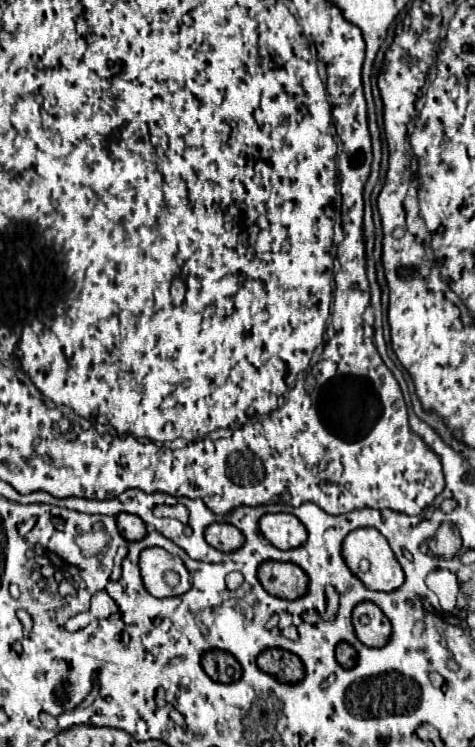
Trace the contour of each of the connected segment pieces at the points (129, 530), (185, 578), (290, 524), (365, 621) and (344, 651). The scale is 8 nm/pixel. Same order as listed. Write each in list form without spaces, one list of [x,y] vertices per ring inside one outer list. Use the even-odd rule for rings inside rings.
[[[120,513],[116,517],[116,523],[118,523],[118,529],[120,529],[122,537],[128,539],[128,541],[140,541],[146,535],[146,525],[138,515]]]
[[[148,547],[142,549],[140,553],[140,575],[144,581],[144,587],[154,595],[154,597],[174,597],[174,595],[182,595],[192,587],[190,581],[190,573],[184,567],[180,557],[170,555],[166,549],[162,547]],[[172,569],[180,575],[180,583],[176,587],[168,587],[164,581],[164,573]]]
[[[266,513],[260,517],[260,531],[278,549],[294,549],[304,543],[306,529],[296,515],[290,513]]]
[[[362,601],[354,607],[352,625],[356,637],[368,647],[384,647],[392,633],[388,617],[372,601]]]
[[[338,643],[336,645],[336,661],[344,667],[344,669],[352,669],[356,665],[356,659],[358,659],[358,653],[356,649],[350,645],[350,643]]]

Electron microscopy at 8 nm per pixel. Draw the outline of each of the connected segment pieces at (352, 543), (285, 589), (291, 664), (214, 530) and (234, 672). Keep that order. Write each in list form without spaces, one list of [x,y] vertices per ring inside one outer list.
[[[360,527],[346,535],[342,543],[342,559],[348,569],[368,587],[370,591],[394,591],[404,583],[404,573],[396,561],[386,537],[374,527]]]
[[[264,561],[258,567],[258,579],[270,595],[282,599],[296,599],[308,587],[308,575],[294,563]]]
[[[274,647],[274,649],[262,651],[256,659],[256,665],[264,673],[274,675],[274,677],[278,677],[280,681],[286,681],[286,683],[298,683],[304,677],[302,661],[294,653],[284,651],[284,649]]]
[[[212,523],[212,525],[208,525],[206,541],[212,547],[216,547],[218,551],[226,551],[226,553],[244,545],[242,533],[230,523]]]
[[[220,649],[206,651],[202,655],[202,667],[204,667],[206,675],[218,683],[234,683],[242,677],[240,663],[234,661],[232,655],[222,653]]]

